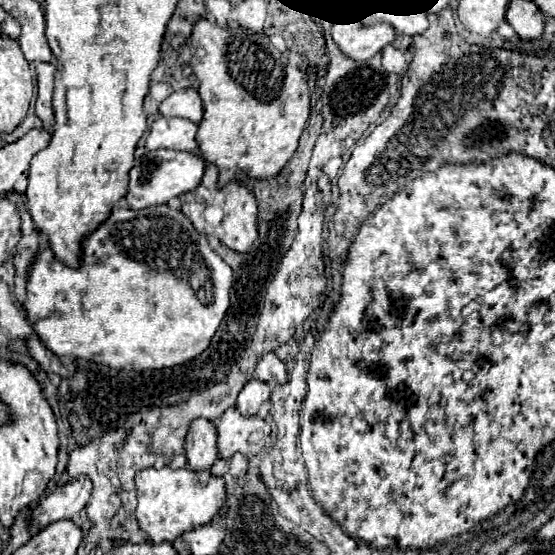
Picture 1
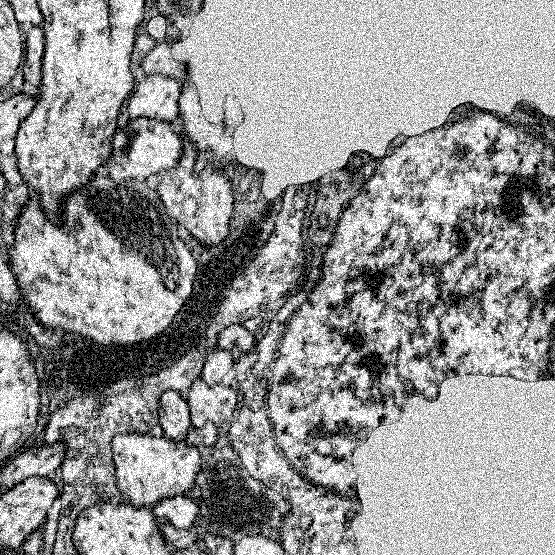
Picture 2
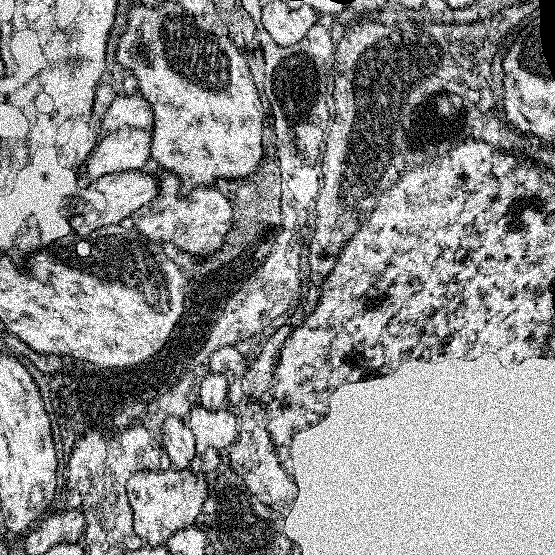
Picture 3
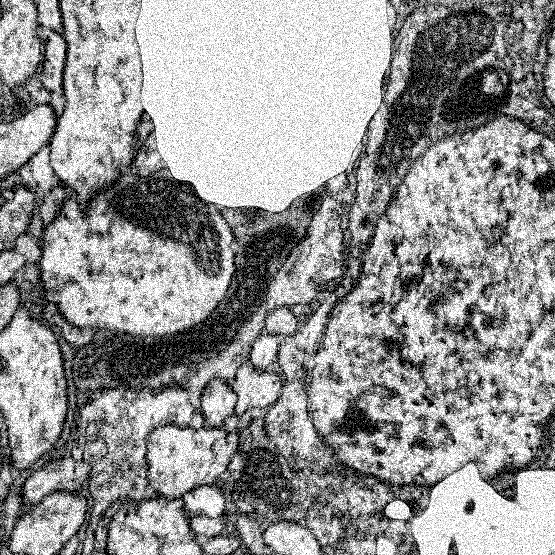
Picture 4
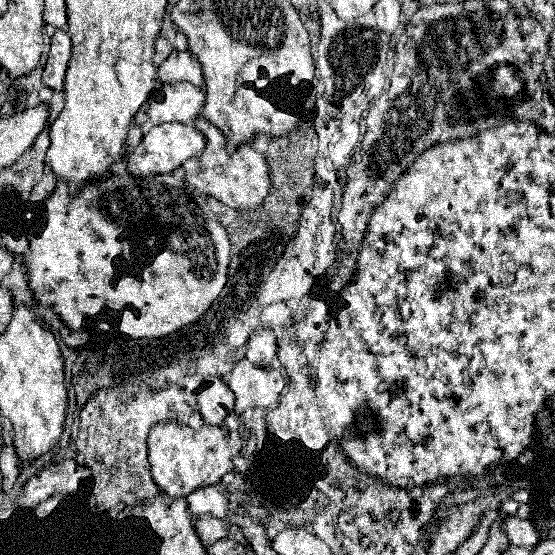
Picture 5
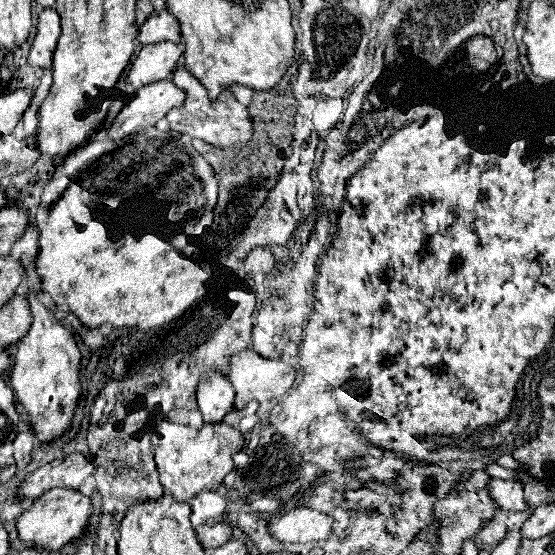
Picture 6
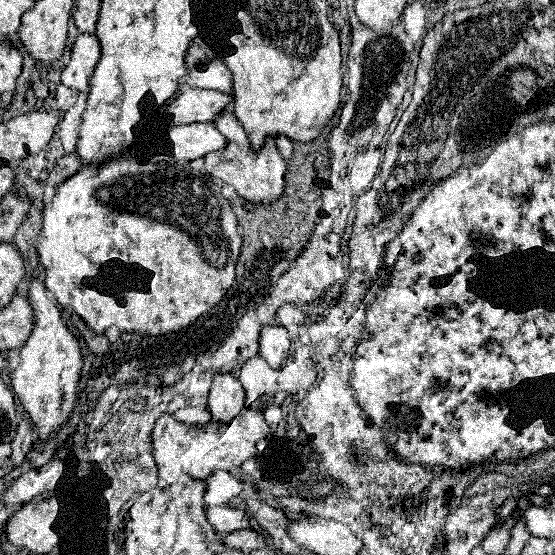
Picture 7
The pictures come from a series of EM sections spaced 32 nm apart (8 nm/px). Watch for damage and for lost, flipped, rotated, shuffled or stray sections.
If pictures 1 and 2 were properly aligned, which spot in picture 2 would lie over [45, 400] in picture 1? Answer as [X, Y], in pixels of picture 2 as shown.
[32, 370]

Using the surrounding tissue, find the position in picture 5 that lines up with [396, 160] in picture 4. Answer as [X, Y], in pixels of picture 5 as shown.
[395, 154]

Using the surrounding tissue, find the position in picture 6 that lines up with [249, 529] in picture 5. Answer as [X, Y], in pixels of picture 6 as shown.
[253, 525]

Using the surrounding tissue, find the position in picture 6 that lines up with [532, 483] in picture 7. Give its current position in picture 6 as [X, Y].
[487, 452]

